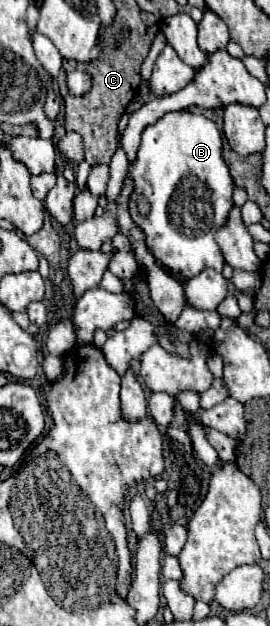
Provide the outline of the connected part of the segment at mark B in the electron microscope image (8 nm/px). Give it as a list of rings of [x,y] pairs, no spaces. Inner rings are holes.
[[[188,110],[168,112],[152,126],[144,128],[142,144],[136,162],[130,166],[130,176],[134,180],[134,192],[130,196],[130,214],[136,226],[144,232],[146,244],[152,254],[168,266],[172,272],[180,272],[186,280],[200,274],[204,268],[214,268],[222,272],[224,256],[214,240],[216,228],[226,222],[226,214],[232,202],[232,176],[222,158],[222,136],[218,126],[202,114],[192,114]],[[144,196],[150,204],[148,214],[138,212],[138,198]]]

